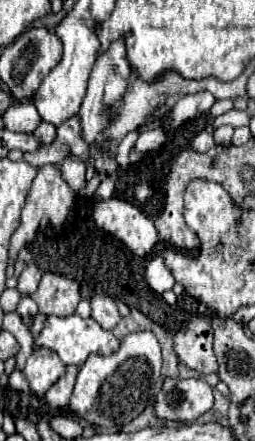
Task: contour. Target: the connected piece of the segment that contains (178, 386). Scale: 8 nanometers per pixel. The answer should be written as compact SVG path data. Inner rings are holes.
M166 379L156 395L156 417L194 421L214 405L212 387L200 379Z

